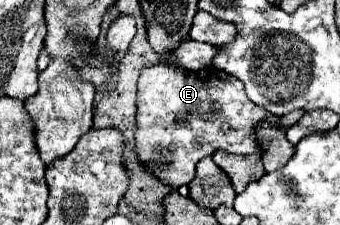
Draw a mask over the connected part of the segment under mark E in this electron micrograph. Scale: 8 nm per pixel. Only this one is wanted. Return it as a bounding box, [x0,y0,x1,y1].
[136,63,302,187]

